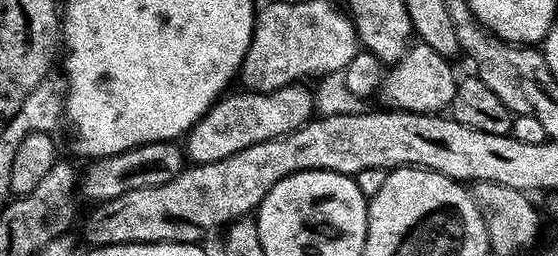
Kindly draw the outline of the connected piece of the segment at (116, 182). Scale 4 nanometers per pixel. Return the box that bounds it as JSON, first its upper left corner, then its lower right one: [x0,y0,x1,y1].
[78,141,186,203]

